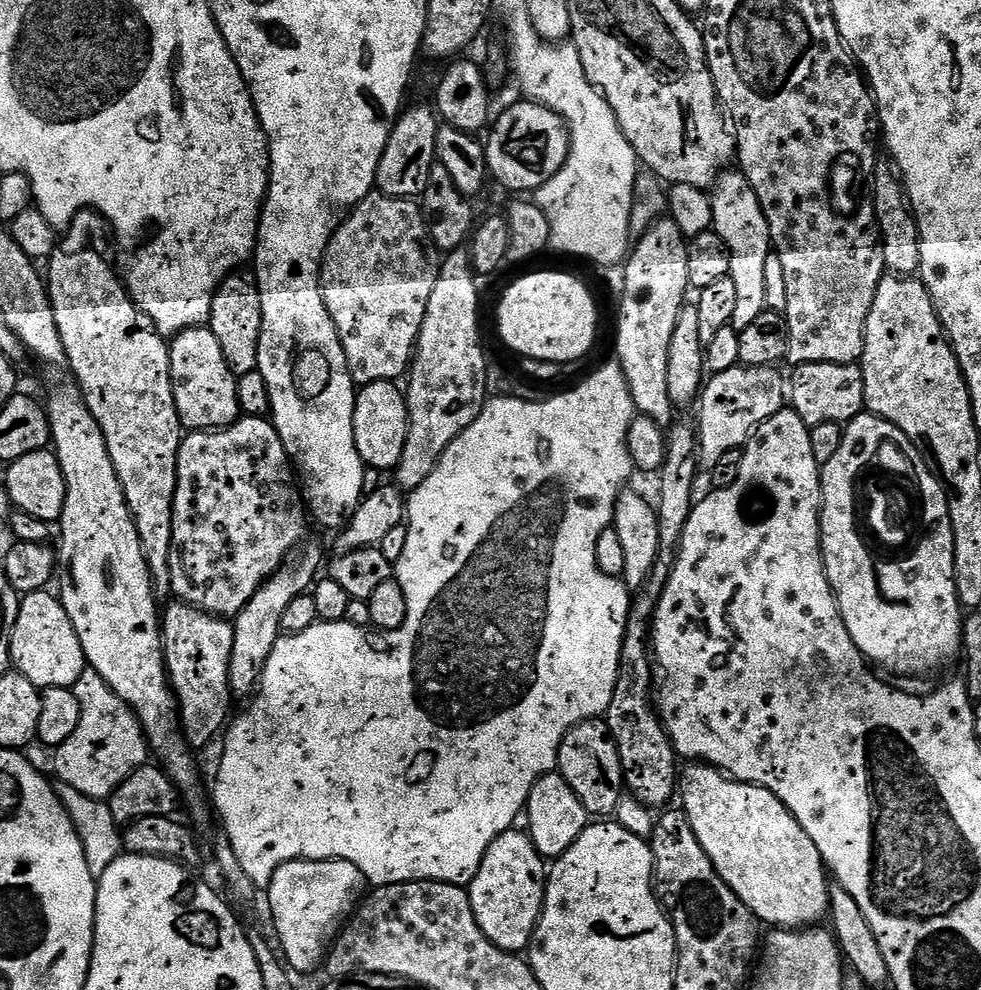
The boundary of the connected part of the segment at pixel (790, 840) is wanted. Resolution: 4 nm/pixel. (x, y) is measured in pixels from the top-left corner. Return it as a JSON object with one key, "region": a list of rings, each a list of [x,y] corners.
{"region":[[[692,762],[687,767],[688,769],[685,772],[683,769],[678,780],[678,800],[684,803],[681,804],[682,811],[688,815],[688,821],[702,846],[702,850],[706,850],[714,870],[724,879],[726,886],[730,886],[730,890],[734,890],[736,897],[749,908],[757,921],[764,923],[765,920],[766,923],[772,924],[768,926],[775,926],[780,930],[800,930],[805,926],[819,925],[821,923],[820,919],[825,919],[828,916],[830,876],[824,867],[824,859],[818,854],[818,846],[814,846],[814,842],[810,842],[810,834],[806,834],[806,830],[802,830],[802,826],[790,814],[790,810],[786,806],[782,806],[782,802],[777,796],[770,794],[770,790],[760,788],[757,784],[743,784],[741,780],[733,780],[732,777],[725,776],[719,768],[713,768],[710,764]]]}

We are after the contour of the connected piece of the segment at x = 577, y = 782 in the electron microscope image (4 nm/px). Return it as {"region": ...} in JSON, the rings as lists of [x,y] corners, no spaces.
{"region":[[[593,718],[576,724],[564,735],[556,759],[558,775],[578,794],[578,802],[588,811],[589,817],[608,818],[615,813],[625,795],[624,771],[616,740],[603,719]]]}

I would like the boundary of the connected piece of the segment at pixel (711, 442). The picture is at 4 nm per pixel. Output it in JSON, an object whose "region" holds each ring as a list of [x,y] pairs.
{"region":[[[737,366],[715,373],[705,383],[698,397],[698,460],[703,467],[705,464],[705,469],[711,470],[726,450],[743,449],[762,422],[782,411],[786,404],[786,380],[780,377],[780,370],[776,366]]]}

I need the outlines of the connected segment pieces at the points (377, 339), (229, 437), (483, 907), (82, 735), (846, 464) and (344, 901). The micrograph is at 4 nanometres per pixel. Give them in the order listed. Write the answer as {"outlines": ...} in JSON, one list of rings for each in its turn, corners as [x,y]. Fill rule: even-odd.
{"outlines":[[[[373,190],[366,199],[364,199],[357,208],[352,209],[348,213],[347,218],[344,219],[344,223],[340,225],[340,229],[330,238],[327,250],[324,251],[324,264],[320,267],[320,289],[322,290],[322,298],[324,299],[324,305],[326,310],[330,314],[330,318],[334,322],[334,326],[338,330],[338,338],[342,342],[342,350],[346,354],[348,359],[348,369],[352,375],[352,380],[357,384],[357,386],[363,386],[365,384],[373,384],[374,382],[386,382],[387,380],[396,382],[399,381],[399,376],[403,377],[405,373],[409,371],[412,357],[416,354],[416,340],[420,336],[420,331],[422,330],[422,318],[426,318],[426,302],[430,302],[430,294],[434,291],[434,282],[436,281],[436,274],[438,271],[438,260],[437,257],[432,257],[432,252],[434,253],[433,245],[430,243],[430,237],[428,235],[428,226],[424,222],[424,213],[422,211],[421,205],[417,203],[415,199],[403,200],[402,198],[394,198],[393,196],[387,196],[384,192],[379,190]]],[[[241,415],[240,419],[235,420],[228,428],[192,430],[181,439],[178,462],[176,463],[174,538],[170,542],[170,574],[172,575],[172,590],[177,601],[191,604],[193,608],[200,608],[203,612],[210,612],[214,616],[235,618],[244,609],[246,602],[250,602],[250,598],[254,598],[254,594],[259,588],[279,568],[283,568],[289,557],[305,543],[304,531],[307,530],[308,524],[310,525],[310,520],[306,515],[306,501],[302,495],[301,485],[298,483],[297,473],[294,471],[292,461],[288,459],[286,446],[282,446],[282,438],[271,419],[262,416]]],[[[509,830],[494,838],[467,889],[474,918],[482,934],[486,934],[490,943],[497,944],[509,954],[523,953],[532,940],[540,911],[544,909],[546,883],[545,857],[536,849],[527,831],[516,831]]],[[[85,667],[72,693],[78,698],[80,707],[78,730],[74,730],[74,734],[70,734],[70,738],[66,738],[66,742],[55,749],[55,779],[66,786],[74,786],[74,790],[90,798],[107,801],[118,790],[118,786],[122,786],[122,782],[134,774],[134,770],[149,763],[148,739],[133,708],[122,702],[122,698],[110,690],[102,674],[93,668]]],[[[855,416],[844,428],[842,446],[838,446],[834,458],[822,465],[820,499],[820,552],[824,555],[824,573],[836,595],[836,604],[846,622],[846,630],[850,630],[850,638],[865,660],[873,665],[881,664],[886,671],[897,672],[900,676],[924,676],[927,672],[938,671],[955,656],[957,659],[962,652],[962,605],[956,596],[954,582],[954,534],[948,509],[948,494],[944,485],[928,469],[910,438],[906,438],[906,434],[898,430],[898,426],[880,416]],[[884,436],[888,436],[889,442],[900,440],[900,448],[904,448],[904,452],[912,456],[912,464],[916,464],[916,476],[920,476],[920,484],[924,484],[924,496],[928,496],[928,536],[924,536],[924,548],[916,552],[916,560],[908,560],[908,564],[900,564],[900,568],[884,568],[884,572],[876,572],[876,568],[872,568],[872,562],[864,564],[864,550],[869,545],[860,539],[860,531],[856,529],[856,475],[877,459],[872,454],[872,444],[868,444],[868,440],[884,440]]],[[[291,860],[276,867],[266,889],[268,908],[272,911],[279,951],[293,973],[312,972],[325,963],[336,937],[355,913],[365,892],[364,875],[354,862]]]]}

